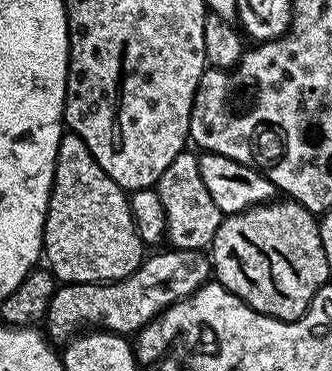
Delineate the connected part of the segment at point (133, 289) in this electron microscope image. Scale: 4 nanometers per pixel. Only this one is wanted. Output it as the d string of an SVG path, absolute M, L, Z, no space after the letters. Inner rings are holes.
M165 250L151 259L150 256L143 258L136 273L123 279L113 279L110 283L61 284L46 311L45 334L58 345L69 343L83 329L101 329L130 337L153 321L161 311L211 282L212 260L205 250Z

